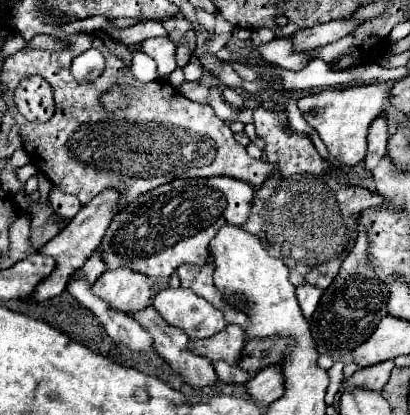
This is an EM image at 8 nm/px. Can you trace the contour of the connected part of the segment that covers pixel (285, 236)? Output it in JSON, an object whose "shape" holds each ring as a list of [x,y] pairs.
{"shape":[[[262,107],[254,109],[256,135],[264,139],[266,143],[262,159],[276,163],[280,175],[274,175],[272,181],[266,179],[266,183],[254,193],[254,205],[252,205],[250,219],[242,227],[248,229],[252,235],[258,235],[268,247],[268,253],[280,257],[286,263],[286,267],[290,269],[292,285],[298,287],[302,283],[312,283],[312,285],[326,289],[332,283],[332,279],[338,275],[338,269],[344,257],[350,253],[356,241],[356,215],[364,211],[366,207],[382,205],[382,199],[364,187],[354,187],[354,185],[332,179],[328,175],[328,163],[322,157],[318,159],[318,151],[312,145],[312,141],[300,133],[286,133],[284,123],[286,123],[284,113],[268,111]]]}

